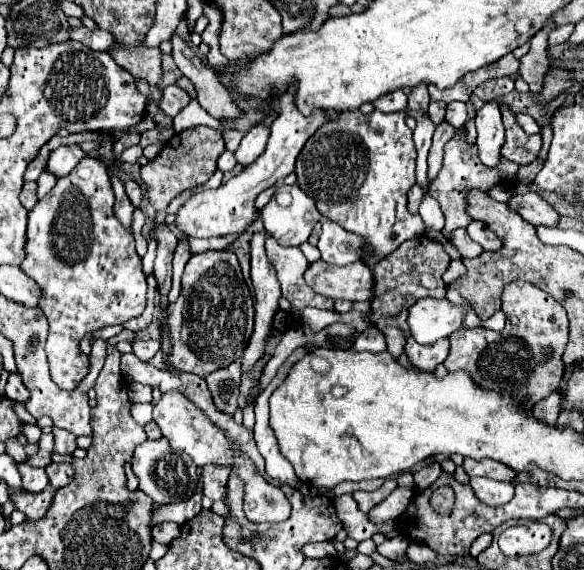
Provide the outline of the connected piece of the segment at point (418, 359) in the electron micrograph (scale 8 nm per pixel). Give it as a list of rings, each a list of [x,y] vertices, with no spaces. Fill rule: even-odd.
[[[408,337],[404,351],[410,357],[410,363],[414,367],[418,367],[422,371],[430,371],[430,369],[436,369],[440,363],[446,361],[448,351],[450,351],[450,341],[440,339],[432,345],[420,345],[414,341],[414,337]]]

